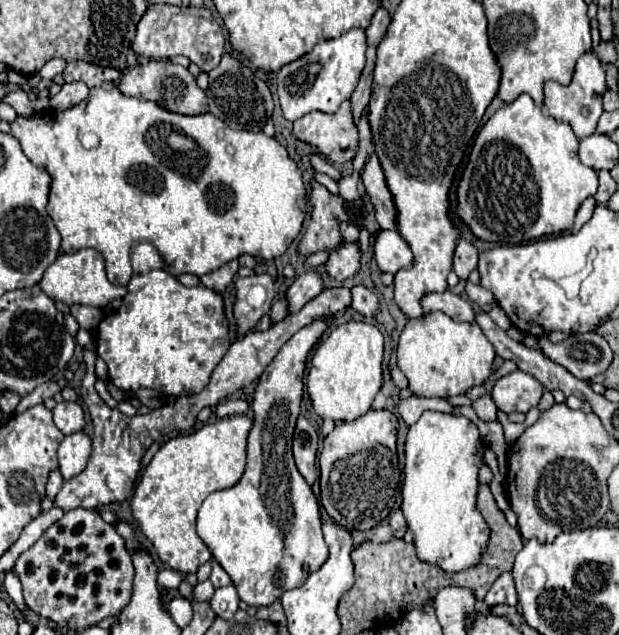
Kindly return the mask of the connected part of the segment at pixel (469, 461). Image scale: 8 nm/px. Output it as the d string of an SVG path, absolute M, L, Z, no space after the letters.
M423 412L409 428L405 440L403 516L413 530L417 556L445 572L459 572L475 566L487 546L489 526L475 508L477 472L483 466L485 444L477 426L465 416Z

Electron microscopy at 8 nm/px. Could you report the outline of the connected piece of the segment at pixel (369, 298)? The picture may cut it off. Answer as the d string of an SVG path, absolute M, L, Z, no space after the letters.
M355 286L355 288L351 288L351 292L353 292L351 308L355 312L359 312L365 318L375 318L379 314L379 298L373 290L369 290L365 286Z

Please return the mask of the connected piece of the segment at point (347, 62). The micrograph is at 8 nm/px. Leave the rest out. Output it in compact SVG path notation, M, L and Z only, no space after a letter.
M349 30L347 34L319 42L311 52L285 64L277 72L277 94L283 116L287 120L297 120L307 112L319 110L325 114L335 114L339 106L351 98L361 70L365 66L365 30Z

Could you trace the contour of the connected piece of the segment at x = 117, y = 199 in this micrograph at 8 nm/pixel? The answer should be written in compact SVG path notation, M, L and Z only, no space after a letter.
M103 82L97 88L89 90L89 96L79 102L77 106L57 112L57 110L47 110L41 116L17 116L15 122L11 122L11 134L21 142L21 148L25 156L37 164L43 166L45 170L51 172L53 182L51 182L51 192L49 192L49 204L47 204L47 214L55 222L63 242L61 248L67 254L77 252L79 248L93 248L105 258L107 266L107 278L115 286L127 286L129 280L133 278L133 268L131 268L131 250L133 246L141 242L149 242L157 248L161 254L165 268L169 274L179 276L179 274L195 274L203 276L219 266L227 264L229 260L235 260L243 254L249 254L257 260L277 260L285 254L289 244L299 236L305 216L307 216L307 190L305 182L301 176L301 170L297 164L289 158L289 152L277 138L269 138L263 132L249 132L249 130L233 130L229 128L223 120L215 118L213 114L201 114L201 116L183 116L183 114L173 114L157 106L155 102L145 102L139 98L129 98L119 92L119 86L115 82Z

